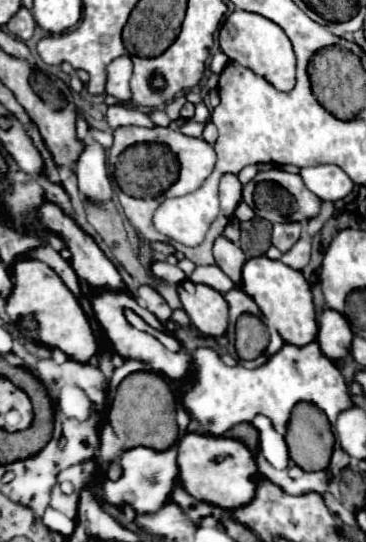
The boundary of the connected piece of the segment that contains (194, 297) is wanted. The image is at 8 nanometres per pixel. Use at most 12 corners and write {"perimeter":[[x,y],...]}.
{"perimeter":[[209,285],[177,287],[191,323],[209,337],[229,325],[223,295]]}

